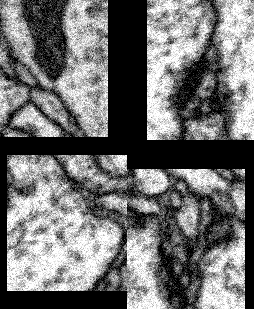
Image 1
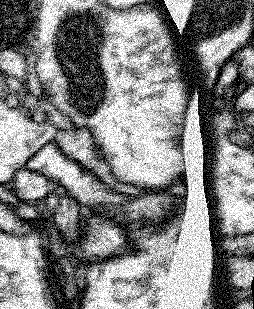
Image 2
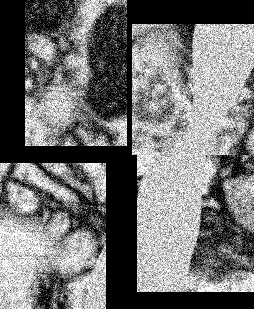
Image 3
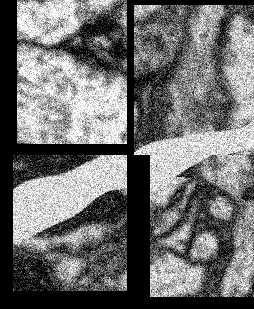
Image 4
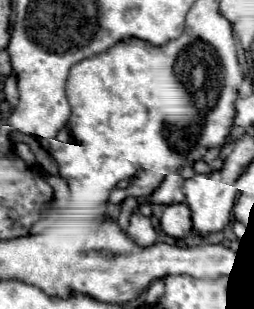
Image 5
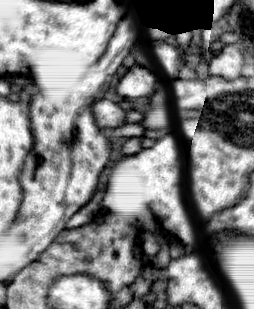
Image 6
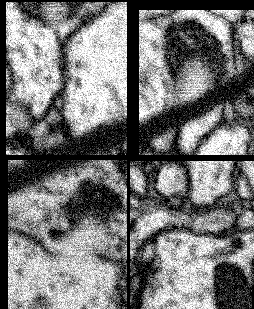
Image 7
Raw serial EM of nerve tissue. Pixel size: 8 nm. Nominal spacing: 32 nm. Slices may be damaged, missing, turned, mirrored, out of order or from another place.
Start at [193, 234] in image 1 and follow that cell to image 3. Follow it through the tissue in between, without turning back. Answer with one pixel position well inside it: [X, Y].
[59, 226]

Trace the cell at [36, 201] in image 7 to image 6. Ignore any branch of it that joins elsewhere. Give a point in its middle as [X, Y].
[68, 148]

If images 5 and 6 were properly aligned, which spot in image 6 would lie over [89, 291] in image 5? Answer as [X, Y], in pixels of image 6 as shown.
[42, 138]

